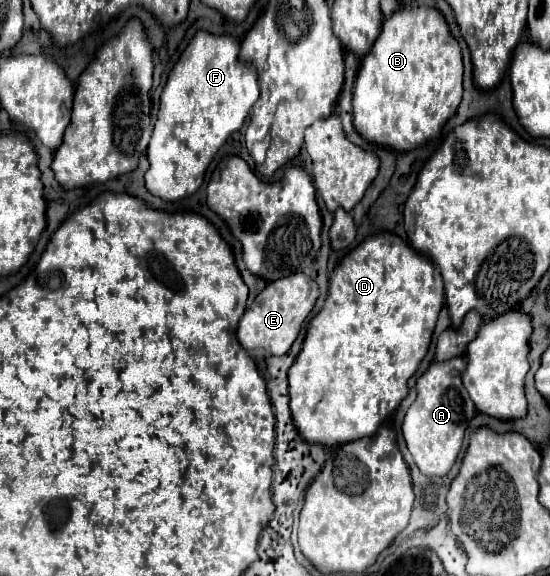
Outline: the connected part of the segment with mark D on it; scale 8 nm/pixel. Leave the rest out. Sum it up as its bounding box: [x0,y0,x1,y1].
[288,233,444,445]

